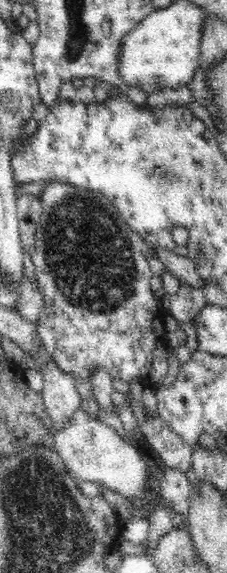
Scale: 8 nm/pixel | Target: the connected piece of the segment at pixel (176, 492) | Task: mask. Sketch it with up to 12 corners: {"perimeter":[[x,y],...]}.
{"perimeter":[[166,465],[160,495],[188,515],[190,483],[186,473]]}

